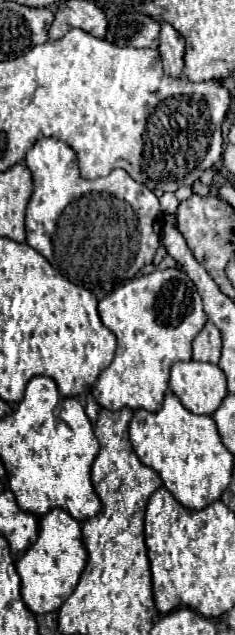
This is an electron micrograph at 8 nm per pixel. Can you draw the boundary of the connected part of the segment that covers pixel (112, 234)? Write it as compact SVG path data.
M54 137L38 139L26 153L26 165L34 181L34 191L26 207L26 243L44 255L56 271L66 275L66 279L74 285L86 287L102 299L118 285L130 281L144 265L152 263L152 257L160 245L164 219L156 195L148 187L142 187L142 183L130 179L130 175L122 169L114 169L108 177L82 179L74 151Z

